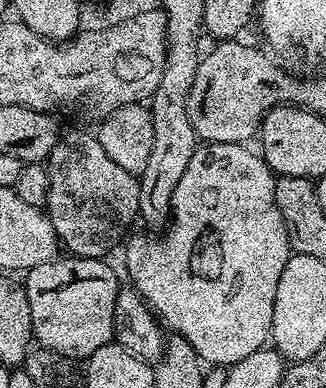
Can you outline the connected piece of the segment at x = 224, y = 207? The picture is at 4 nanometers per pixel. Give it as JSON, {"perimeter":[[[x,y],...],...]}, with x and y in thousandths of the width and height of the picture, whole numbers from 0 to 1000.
{"perimeter":[[[617,369],[598,399],[586,399],[586,420],[574,420],[574,441],[561,441],[561,461],[549,461],[549,482],[531,495],[531,544],[525,567],[503,593],[497,621],[466,621],[457,611],[393,613],[383,642],[383,693],[396,701],[405,742],[429,755],[433,768],[482,812],[482,825],[509,851],[540,866],[574,874],[620,933],[653,946],[699,946],[758,925],[758,915],[782,915],[782,905],[816,897],[837,856],[837,804],[844,802],[844,740],[856,740],[856,709],[868,709],[868,688],[880,688],[893,644],[880,585],[868,575],[868,554],[856,554],[856,534],[844,523],[844,472],[850,456],[798,392],[764,387],[761,371],[742,369]]]}

